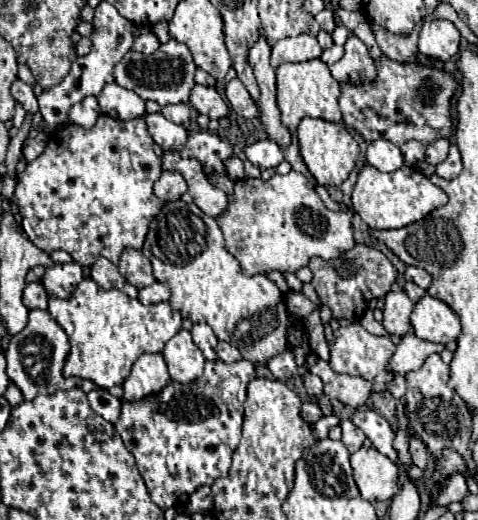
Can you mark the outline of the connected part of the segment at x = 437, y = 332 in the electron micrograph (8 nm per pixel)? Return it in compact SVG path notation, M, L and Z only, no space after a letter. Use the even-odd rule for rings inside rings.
M427 293L415 303L411 325L417 337L443 345L457 339L461 333L461 321L457 313L445 301Z

